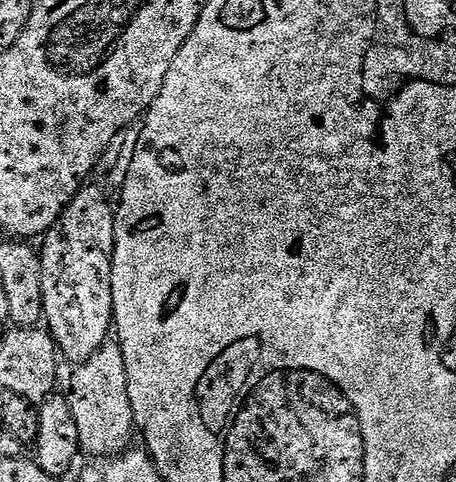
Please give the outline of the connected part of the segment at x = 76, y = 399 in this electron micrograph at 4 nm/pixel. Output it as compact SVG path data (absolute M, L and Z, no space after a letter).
M104 344L86 361L62 364L57 371L57 384L74 416L82 454L90 458L116 457L130 448L135 426L131 399L127 395L127 367L117 344Z

